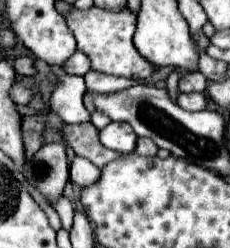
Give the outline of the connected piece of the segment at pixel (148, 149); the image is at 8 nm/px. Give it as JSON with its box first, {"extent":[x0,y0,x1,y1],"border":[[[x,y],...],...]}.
{"extent":[136,138,158,156],"border":[[[138,138],[136,154],[140,154],[140,156],[156,156],[156,152],[158,152],[158,146],[156,146],[152,140],[148,140],[148,138]]]}

